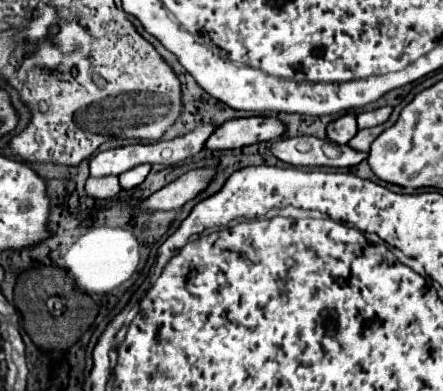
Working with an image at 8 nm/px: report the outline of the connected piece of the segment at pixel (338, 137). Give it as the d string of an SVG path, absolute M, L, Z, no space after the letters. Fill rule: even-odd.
M353 113L341 115L339 119L327 125L327 139L337 145L347 145L355 137L355 133L357 133L357 121Z

